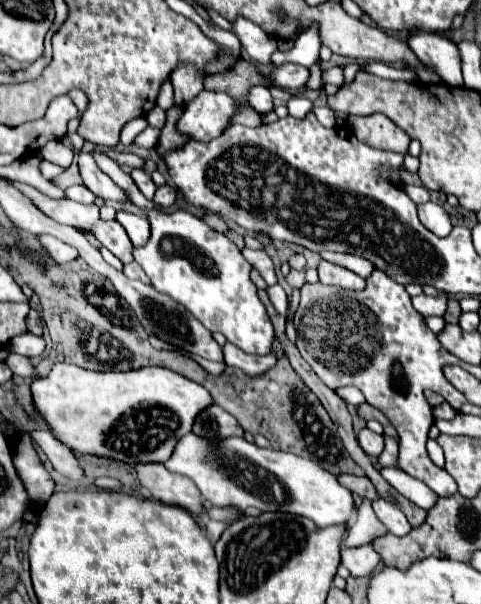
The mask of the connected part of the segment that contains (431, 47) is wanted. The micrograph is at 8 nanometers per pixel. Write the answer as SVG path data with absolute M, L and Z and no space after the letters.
M411 31L409 47L417 55L417 59L431 67L445 85L463 87L461 75L461 55L457 45L453 45L447 37L425 31Z

